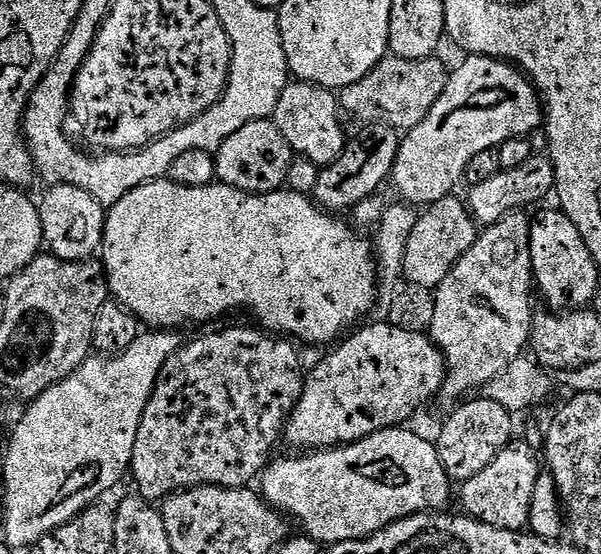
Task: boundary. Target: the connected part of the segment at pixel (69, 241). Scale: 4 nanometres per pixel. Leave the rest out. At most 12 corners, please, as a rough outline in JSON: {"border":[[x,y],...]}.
{"border":[[78,186],[40,200],[42,240],[64,261],[90,260],[106,208]]}

